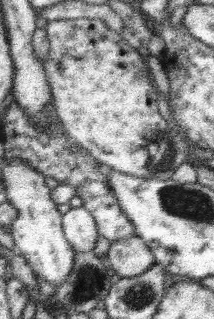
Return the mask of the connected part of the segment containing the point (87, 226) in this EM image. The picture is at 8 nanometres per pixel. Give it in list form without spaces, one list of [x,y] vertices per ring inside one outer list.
[[[83,206],[70,209],[62,215],[64,236],[75,251],[93,252],[97,237],[97,224],[94,217]]]

